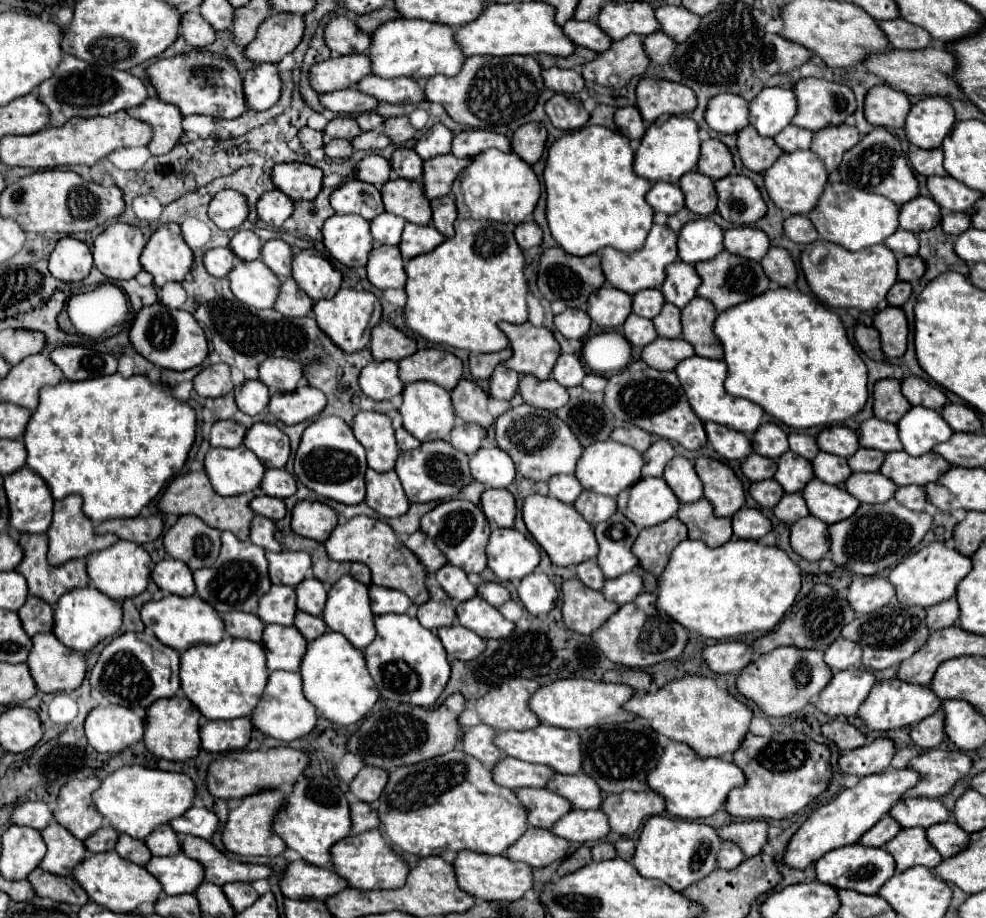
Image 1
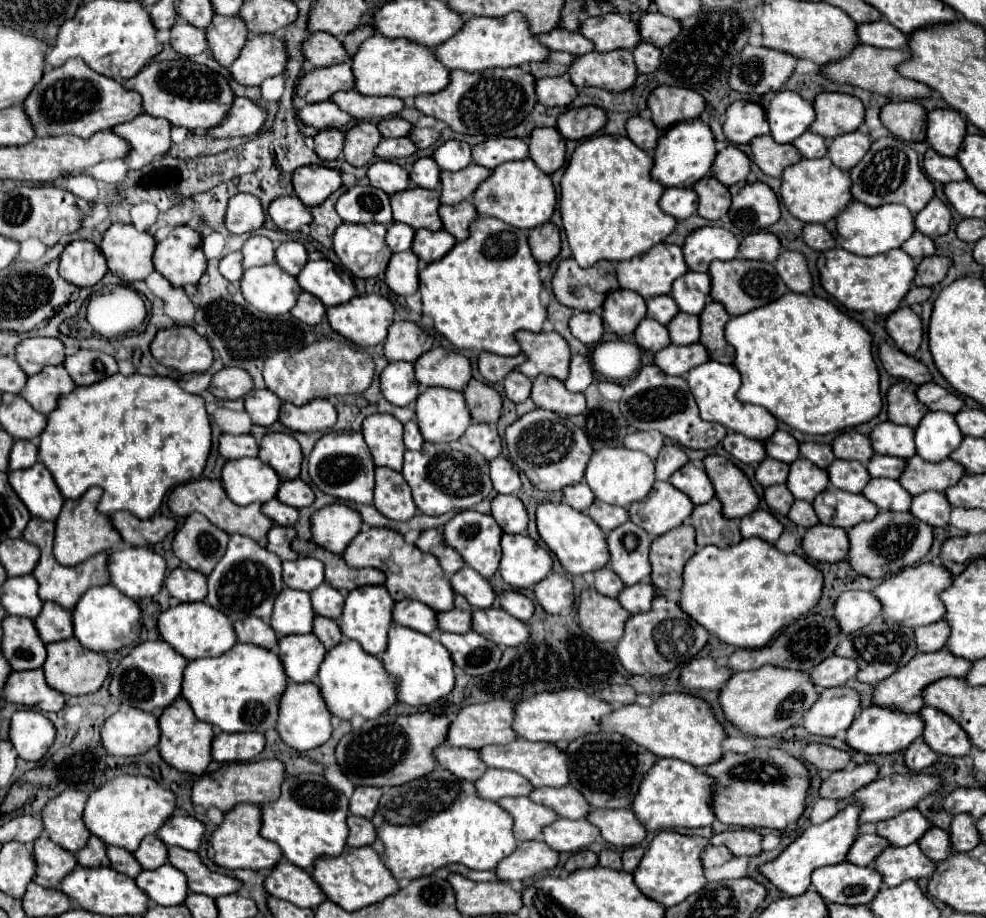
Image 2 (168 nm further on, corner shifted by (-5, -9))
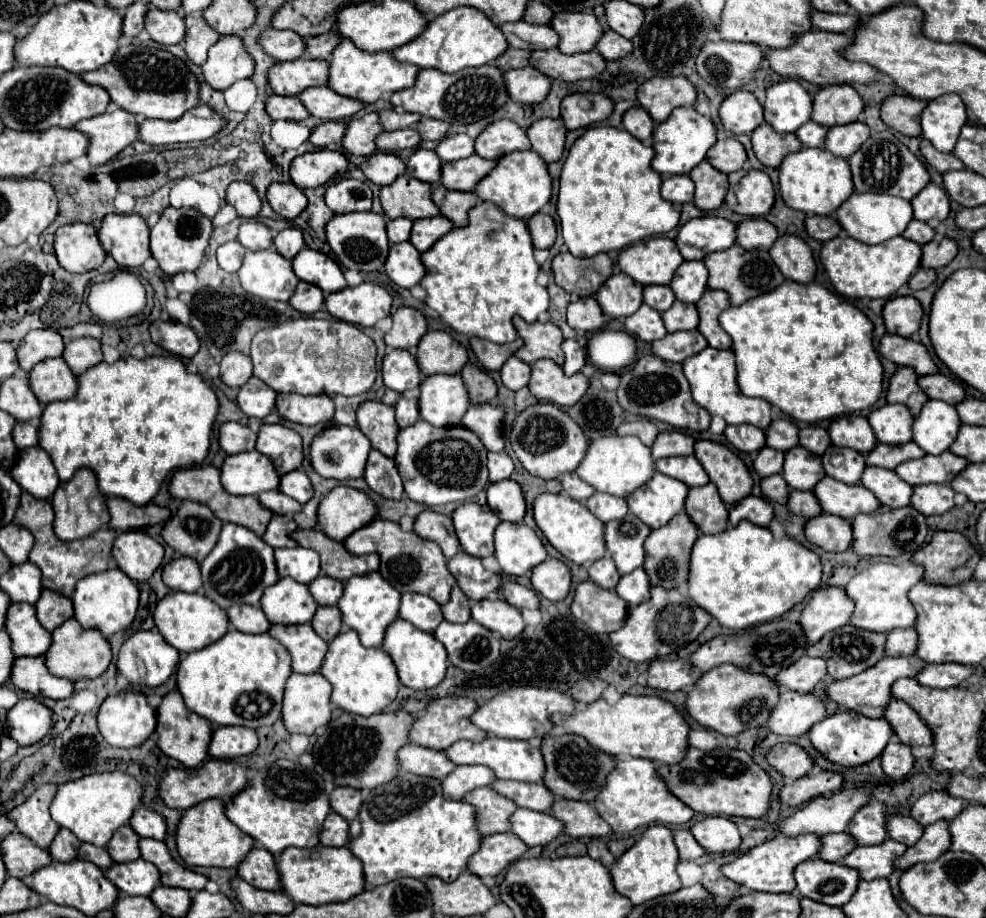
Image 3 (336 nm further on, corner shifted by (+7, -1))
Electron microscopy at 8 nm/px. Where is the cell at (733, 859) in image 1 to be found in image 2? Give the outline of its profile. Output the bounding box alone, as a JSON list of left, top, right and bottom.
[703,846,733,868]

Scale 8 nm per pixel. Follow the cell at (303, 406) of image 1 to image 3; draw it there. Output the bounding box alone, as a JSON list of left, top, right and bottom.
[275,394,335,426]

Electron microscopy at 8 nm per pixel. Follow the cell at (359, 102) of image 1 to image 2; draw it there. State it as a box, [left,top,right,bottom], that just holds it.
[297,102,351,130]

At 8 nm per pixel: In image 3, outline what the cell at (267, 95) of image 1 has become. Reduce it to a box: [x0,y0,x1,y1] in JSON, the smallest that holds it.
[139,104,227,144]

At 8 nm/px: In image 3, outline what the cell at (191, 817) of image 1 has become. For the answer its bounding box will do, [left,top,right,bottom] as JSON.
[131,806,167,840]

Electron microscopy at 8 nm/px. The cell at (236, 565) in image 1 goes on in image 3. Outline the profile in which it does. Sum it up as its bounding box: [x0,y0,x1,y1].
[201,524,279,610]

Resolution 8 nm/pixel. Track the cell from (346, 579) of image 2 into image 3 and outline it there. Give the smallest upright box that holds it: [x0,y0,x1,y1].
[293,528,379,582]

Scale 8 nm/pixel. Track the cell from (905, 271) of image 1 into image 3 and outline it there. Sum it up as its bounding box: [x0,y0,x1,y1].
[921,238,957,268]

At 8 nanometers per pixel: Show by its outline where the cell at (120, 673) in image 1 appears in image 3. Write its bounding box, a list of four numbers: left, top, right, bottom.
[117,630,179,688]

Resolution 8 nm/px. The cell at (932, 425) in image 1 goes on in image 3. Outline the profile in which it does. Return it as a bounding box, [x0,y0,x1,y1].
[913,400,961,454]

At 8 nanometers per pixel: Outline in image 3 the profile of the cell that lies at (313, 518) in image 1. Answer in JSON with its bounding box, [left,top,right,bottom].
[317,486,375,542]

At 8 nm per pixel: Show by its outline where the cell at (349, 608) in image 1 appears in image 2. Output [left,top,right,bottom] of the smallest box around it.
[339,584,395,656]

